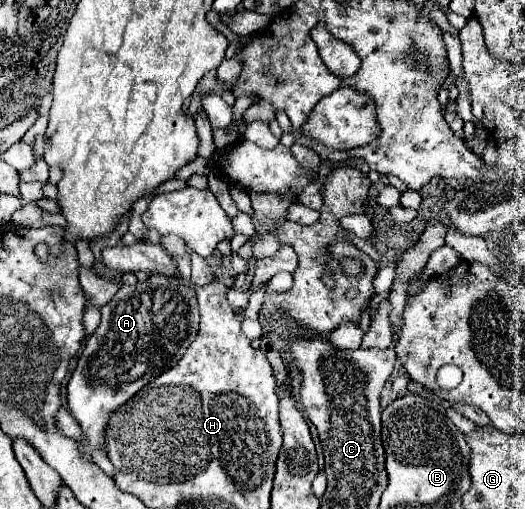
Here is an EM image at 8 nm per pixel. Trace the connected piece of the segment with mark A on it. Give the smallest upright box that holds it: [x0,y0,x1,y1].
[67,273,197,459]

